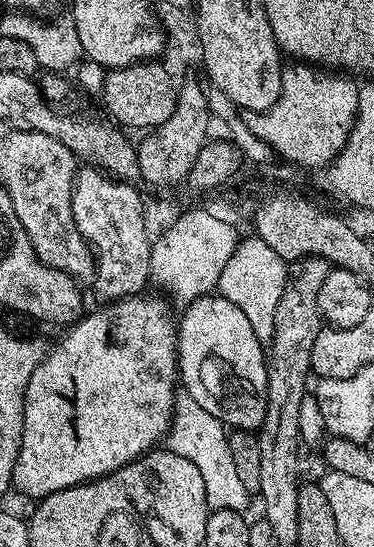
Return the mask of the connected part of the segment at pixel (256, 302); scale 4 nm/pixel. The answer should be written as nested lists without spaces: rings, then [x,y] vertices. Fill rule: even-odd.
[[[249,235],[249,239],[241,238],[237,242],[234,257],[230,257],[222,271],[218,295],[242,309],[261,343],[268,345],[274,337],[274,313],[278,313],[278,301],[288,280],[288,263],[278,257],[278,253],[274,253],[259,235]]]

